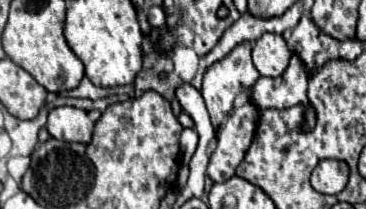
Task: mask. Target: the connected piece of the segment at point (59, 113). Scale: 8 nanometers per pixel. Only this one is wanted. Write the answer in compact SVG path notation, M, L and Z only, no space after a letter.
M62 106L50 110L46 128L56 140L88 144L92 140L94 122L88 118L84 110L74 106Z

